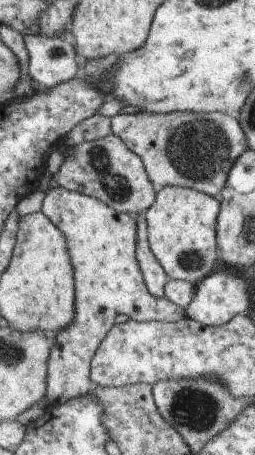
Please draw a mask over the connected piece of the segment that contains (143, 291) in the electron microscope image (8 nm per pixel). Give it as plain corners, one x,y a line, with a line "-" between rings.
61,186
45,194
41,210
64,233
72,265
77,268
77,324
55,336
57,340
48,362
46,399
54,405
64,405
93,390
95,352
111,330
116,314
134,321
164,323
174,323
185,314
164,296
153,297
148,291
136,261
136,220
133,216
113,210
93,196

